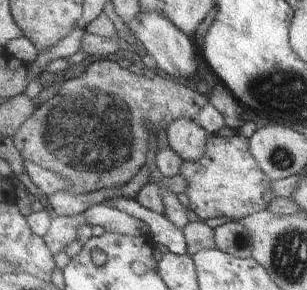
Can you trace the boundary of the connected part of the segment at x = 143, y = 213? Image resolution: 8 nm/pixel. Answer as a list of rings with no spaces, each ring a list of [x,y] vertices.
[[[115,198],[106,201],[106,203],[147,222],[152,230],[150,238],[153,243],[163,244],[175,254],[185,254],[186,236],[184,230],[175,226],[164,214],[144,207],[137,199]]]

